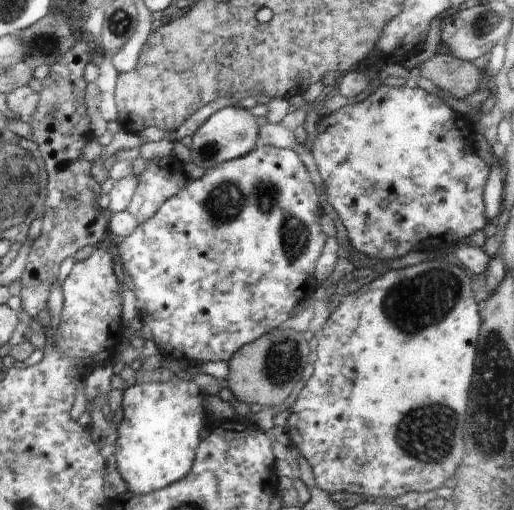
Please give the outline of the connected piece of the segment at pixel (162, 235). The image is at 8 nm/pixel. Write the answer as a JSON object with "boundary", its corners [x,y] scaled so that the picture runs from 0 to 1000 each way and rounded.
{"boundary":[[[519,284],[494,290],[484,304],[471,306],[457,314],[428,322],[424,327],[401,329],[399,341],[385,353],[374,353],[354,369],[346,382],[323,392],[315,400],[305,422],[294,431],[284,431],[280,439],[268,439],[265,451],[243,467],[222,469],[224,510],[241,529],[257,573],[272,590],[276,600],[268,602],[267,633],[272,639],[286,639],[298,657],[298,669],[307,686],[323,698],[327,706],[348,708],[358,714],[395,714],[401,710],[447,708],[453,698],[479,675],[494,673],[494,667],[508,665],[521,651],[545,639],[553,627],[568,622],[572,604],[588,588],[607,590],[619,576],[623,555],[615,549],[613,522],[619,502],[626,494],[626,482],[634,475],[634,463],[623,447],[623,404],[619,404],[619,380],[615,369],[603,353],[599,333],[576,306],[568,292],[549,292]]]}

